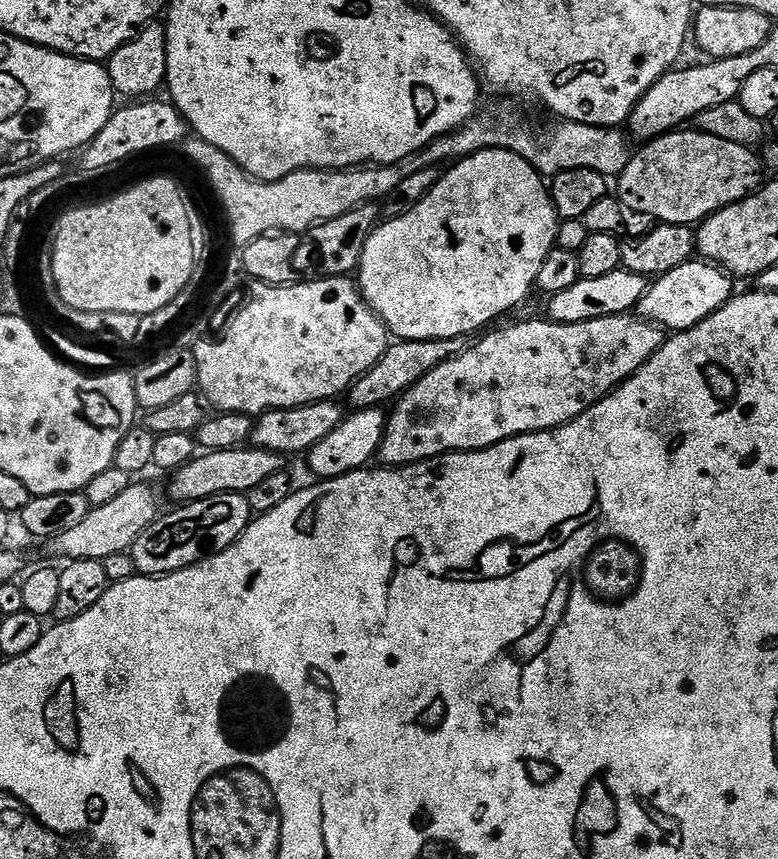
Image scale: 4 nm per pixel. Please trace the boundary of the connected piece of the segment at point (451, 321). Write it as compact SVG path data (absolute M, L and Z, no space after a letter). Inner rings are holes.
M487 148L481 152L475 152L473 156L467 156L465 160L457 160L441 175L440 181L414 206L414 210L406 210L393 220L385 219L370 234L366 242L366 250L362 250L362 262L358 269L358 287L364 301L378 314L378 318L388 328L389 333L396 340L437 340L438 338L458 338L459 336L471 337L472 332L479 333L489 326L495 325L499 316L507 314L511 308L516 308L536 288L538 270L542 270L542 262L546 262L546 254L557 247L556 232L560 228L560 215L556 213L556 207L552 201L552 193L545 177L540 175L526 158L514 154L510 150L501 148Z

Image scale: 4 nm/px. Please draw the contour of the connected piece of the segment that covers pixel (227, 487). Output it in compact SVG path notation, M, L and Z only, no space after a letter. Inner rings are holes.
M245 446L234 450L218 450L197 454L189 464L171 473L168 492L180 504L193 504L196 500L210 498L227 492L246 494L266 477L285 467L285 457L270 450Z

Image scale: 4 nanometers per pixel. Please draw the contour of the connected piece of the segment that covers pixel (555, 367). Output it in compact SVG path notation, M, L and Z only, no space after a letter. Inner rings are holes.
M636 314L598 318L577 324L554 324L547 318L541 318L541 320L528 320L525 324L512 324L509 328L499 328L492 330L497 330L497 332L489 331L484 334L489 334L489 336L481 335L479 337L481 340L477 344L475 341L465 352L458 354L458 358L450 358L450 362L442 362L442 366L430 370L426 378L422 378L414 387L406 390L404 395L391 405L387 413L388 425L384 427L384 441L380 443L378 453L379 459L385 465L418 464L422 460L433 460L436 456L445 456L448 452L478 452L481 448L501 444L502 441L509 440L511 436L525 436L527 432L548 432L551 428L568 424L582 415L590 406L597 404L602 397L610 395L622 381L629 380L662 347L666 339L665 329Z

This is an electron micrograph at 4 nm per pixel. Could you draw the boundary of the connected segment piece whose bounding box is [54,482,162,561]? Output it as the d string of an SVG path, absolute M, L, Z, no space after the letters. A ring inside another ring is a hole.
M140 482L129 483L128 488L122 490L118 498L106 502L106 506L89 507L86 518L59 536L54 547L68 560L104 561L110 554L129 551L138 534L142 534L142 530L146 530L162 512L155 490L136 483Z

